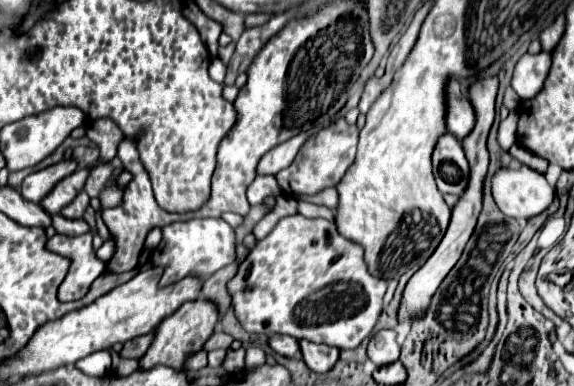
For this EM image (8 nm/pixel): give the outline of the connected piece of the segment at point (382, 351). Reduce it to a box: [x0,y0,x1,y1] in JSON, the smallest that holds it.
[368,330,400,368]

